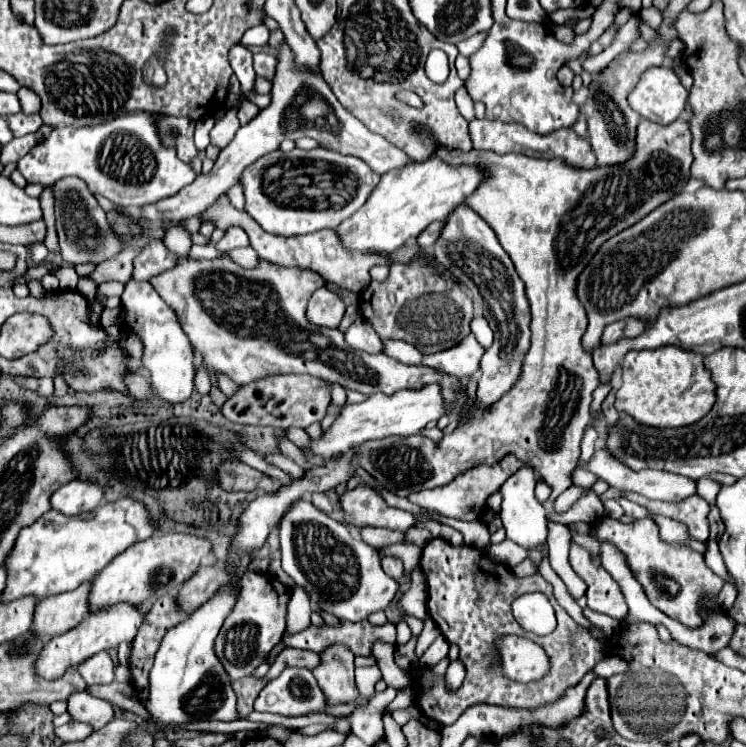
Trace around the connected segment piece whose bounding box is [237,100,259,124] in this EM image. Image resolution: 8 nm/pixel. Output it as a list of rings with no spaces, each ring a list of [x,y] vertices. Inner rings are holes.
[[[243,102],[241,104],[241,108],[239,108],[239,112],[237,112],[237,116],[239,116],[239,120],[241,120],[241,124],[245,124],[247,120],[251,120],[251,118],[255,118],[255,114],[259,112],[259,108],[255,106],[255,104],[251,104],[251,102]]]

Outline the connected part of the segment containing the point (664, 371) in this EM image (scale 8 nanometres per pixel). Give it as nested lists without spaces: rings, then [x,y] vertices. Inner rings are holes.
[[[661,346],[657,350],[629,350],[629,354],[625,354],[621,366],[623,366],[623,384],[617,390],[615,408],[619,412],[633,416],[641,424],[657,426],[657,428],[687,426],[687,424],[701,420],[713,408],[713,402],[717,400],[717,396],[715,396],[717,386],[713,384],[711,374],[703,364],[701,354],[685,352],[685,350],[679,350],[677,346]]]

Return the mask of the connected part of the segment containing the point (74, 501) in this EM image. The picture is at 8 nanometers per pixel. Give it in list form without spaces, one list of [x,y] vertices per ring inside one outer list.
[[[75,478],[67,486],[61,486],[51,496],[51,508],[73,516],[95,510],[105,498],[103,488],[93,478]]]

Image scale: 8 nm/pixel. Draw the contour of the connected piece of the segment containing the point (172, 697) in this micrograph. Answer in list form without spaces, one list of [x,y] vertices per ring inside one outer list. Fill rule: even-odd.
[[[237,578],[229,586],[221,588],[199,610],[189,614],[185,622],[177,624],[165,634],[149,676],[147,710],[151,714],[151,724],[161,728],[199,722],[201,718],[225,722],[239,718],[229,676],[213,652],[213,642],[219,634],[219,628],[235,604],[235,594],[231,594],[235,584]]]

